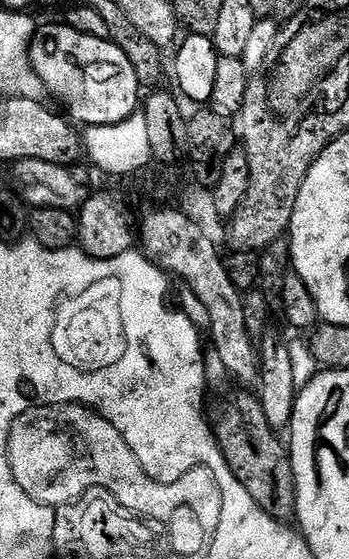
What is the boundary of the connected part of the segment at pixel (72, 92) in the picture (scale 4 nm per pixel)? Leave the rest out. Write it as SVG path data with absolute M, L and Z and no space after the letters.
M38 28L36 33L38 33L39 39L32 39L29 43L29 61L39 79L42 81L44 88L47 90L48 96L53 96L66 110L61 109L64 110L78 126L83 125L81 127L90 127L119 124L138 112L139 102L143 97L143 86L139 79L136 78L136 71L129 71L129 75L125 75L125 77L117 77L117 79L115 79L115 87L97 87L97 83L85 79L79 71L67 71L69 77L49 77L49 75L45 75L43 63L41 63L41 59L45 59L45 55L43 55L43 43L45 43L43 30Z

